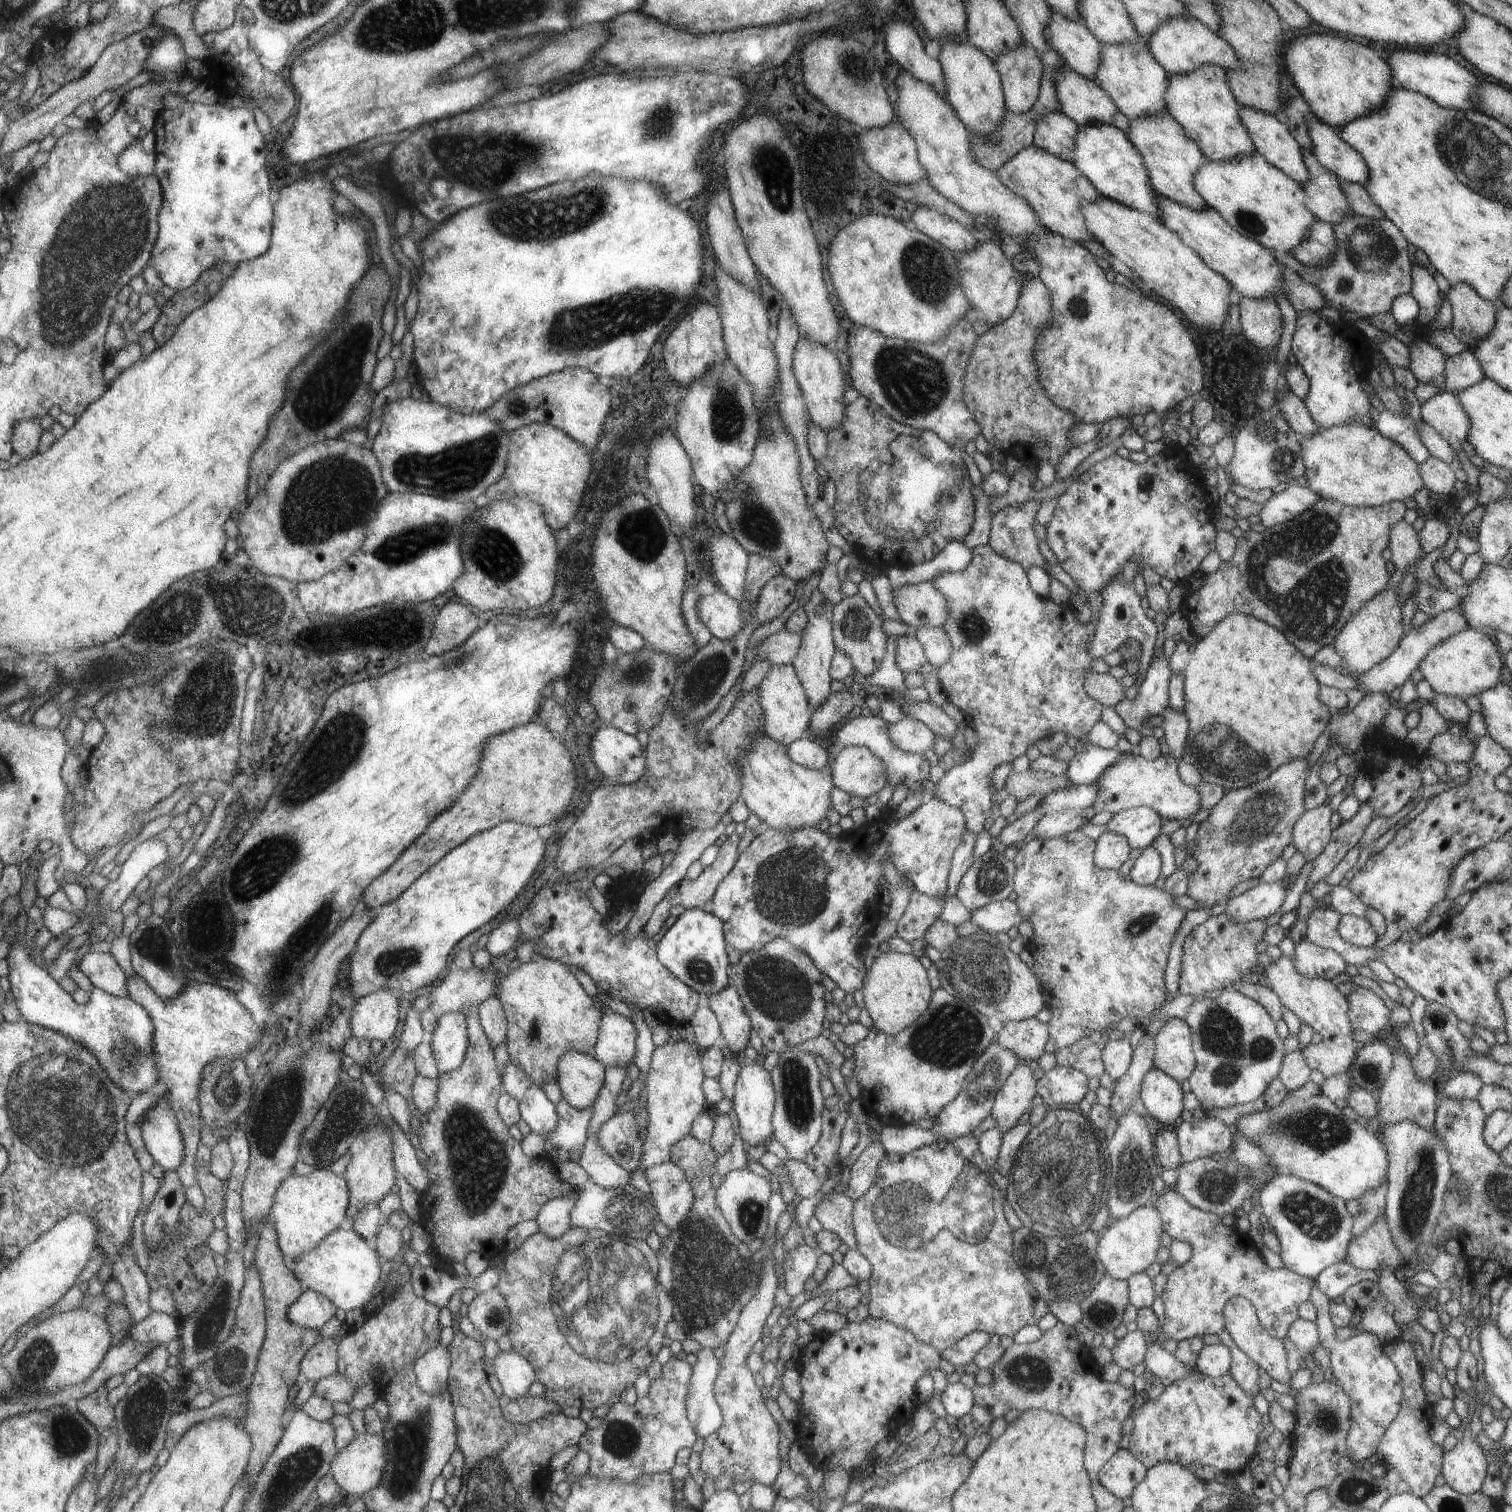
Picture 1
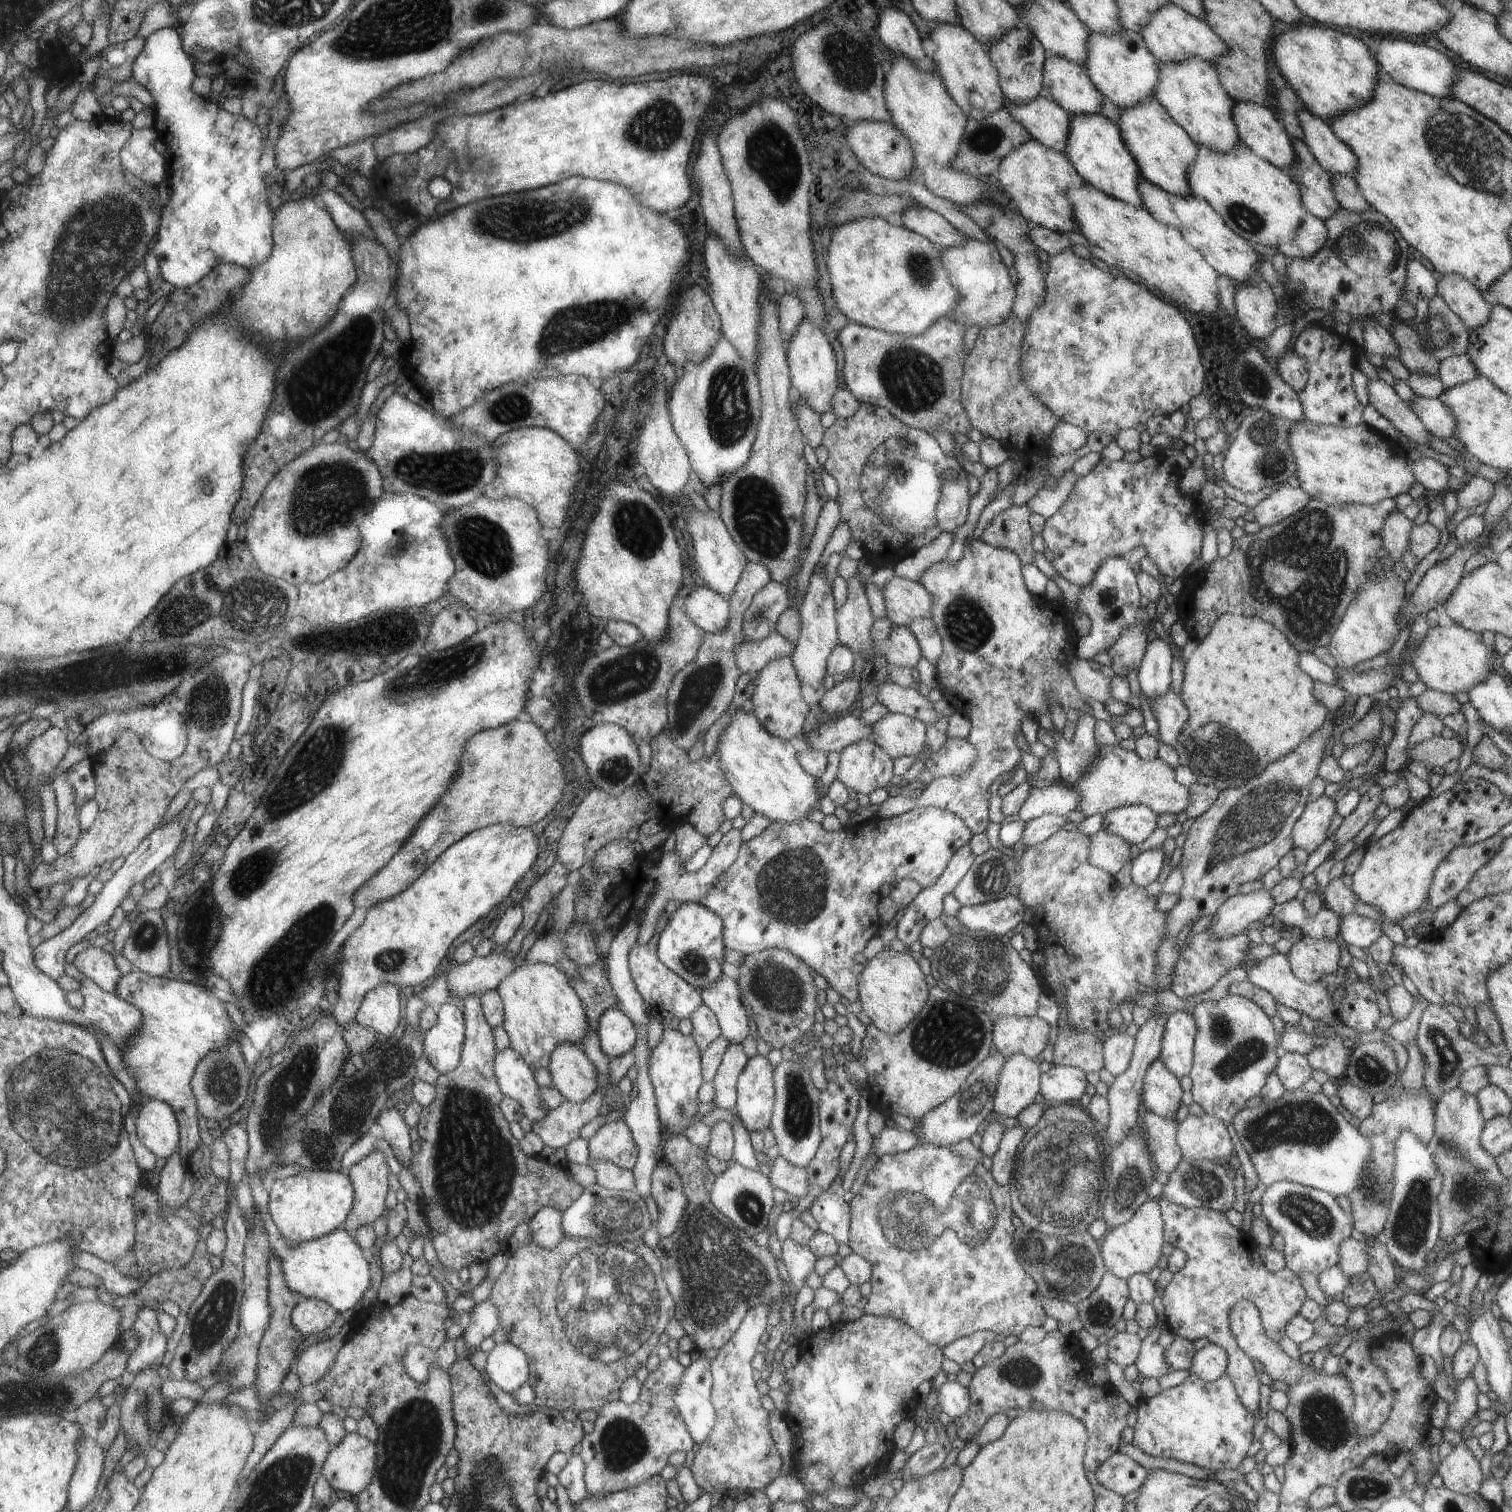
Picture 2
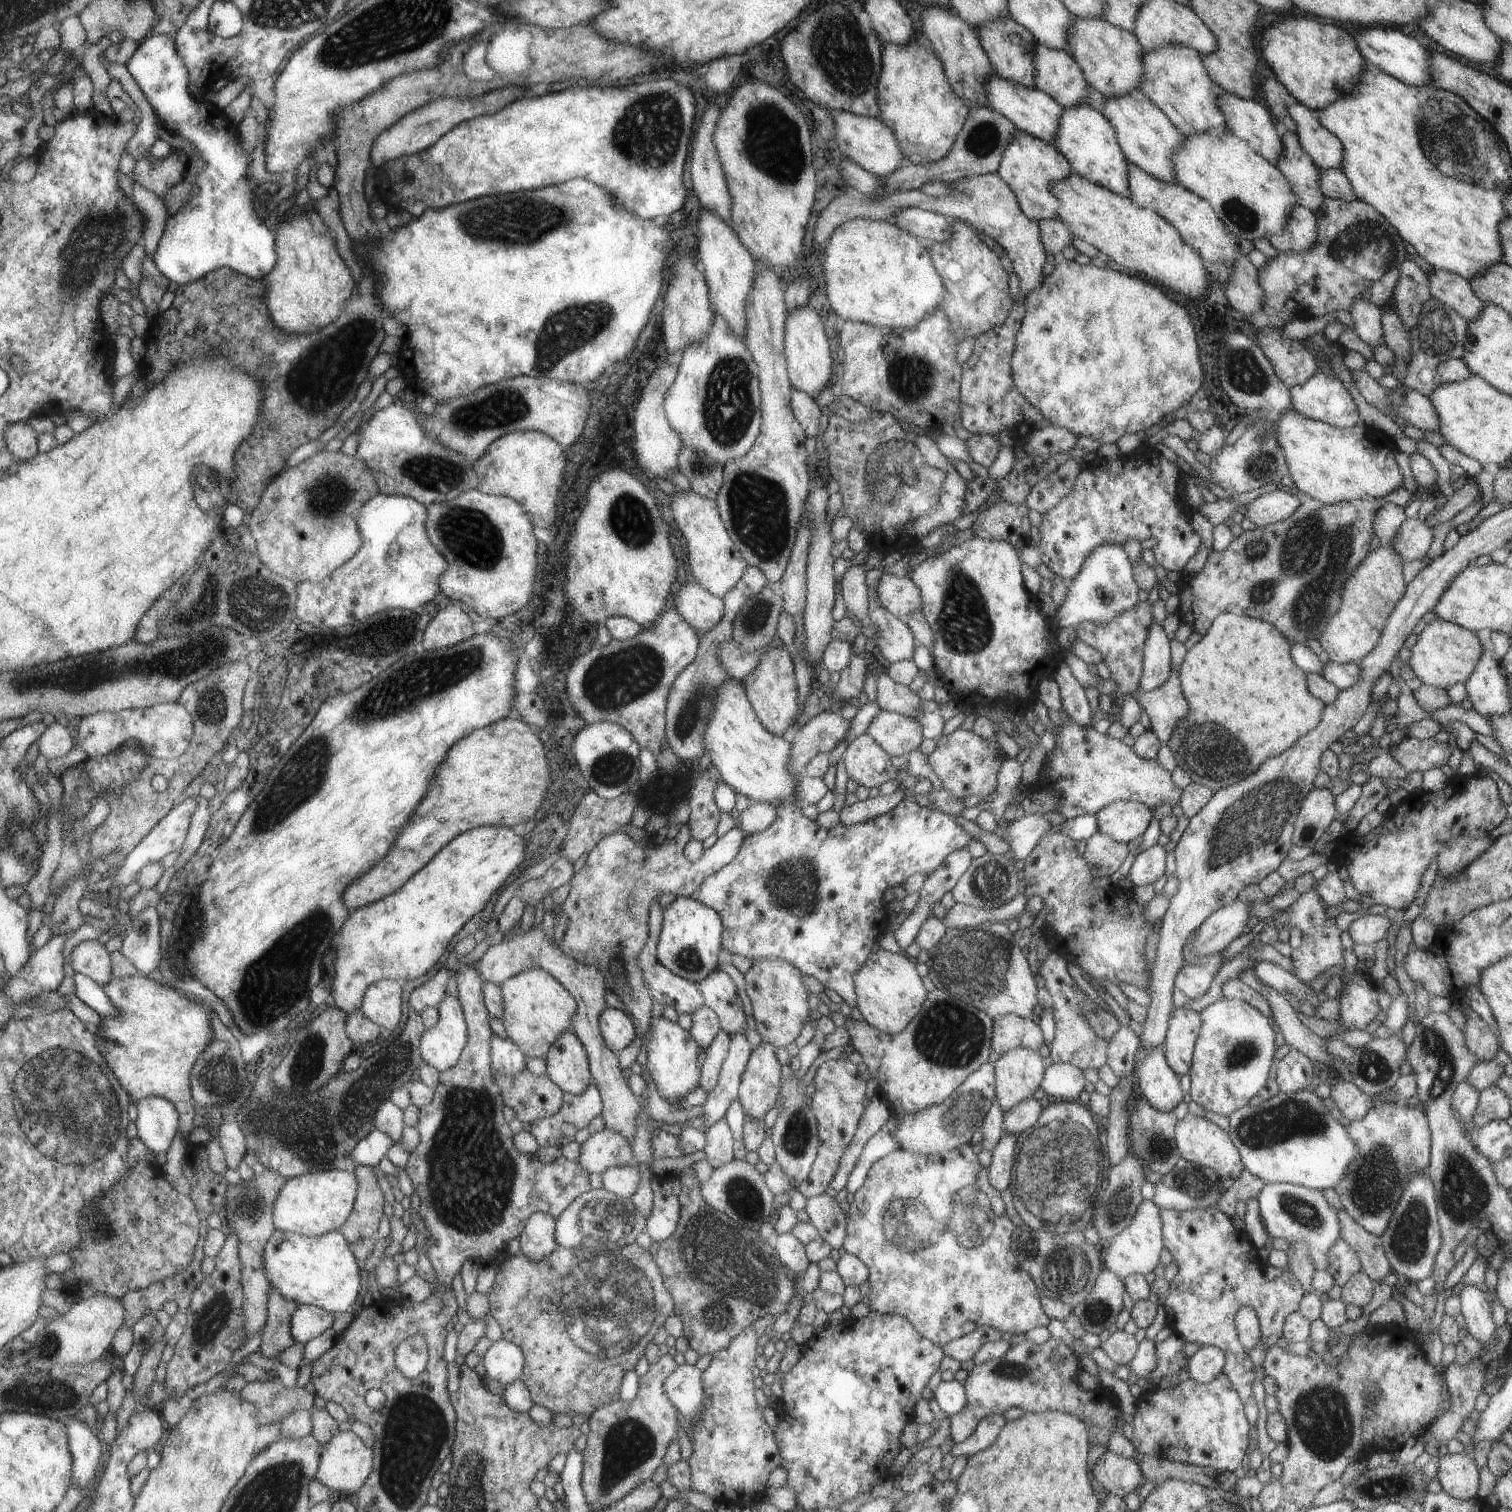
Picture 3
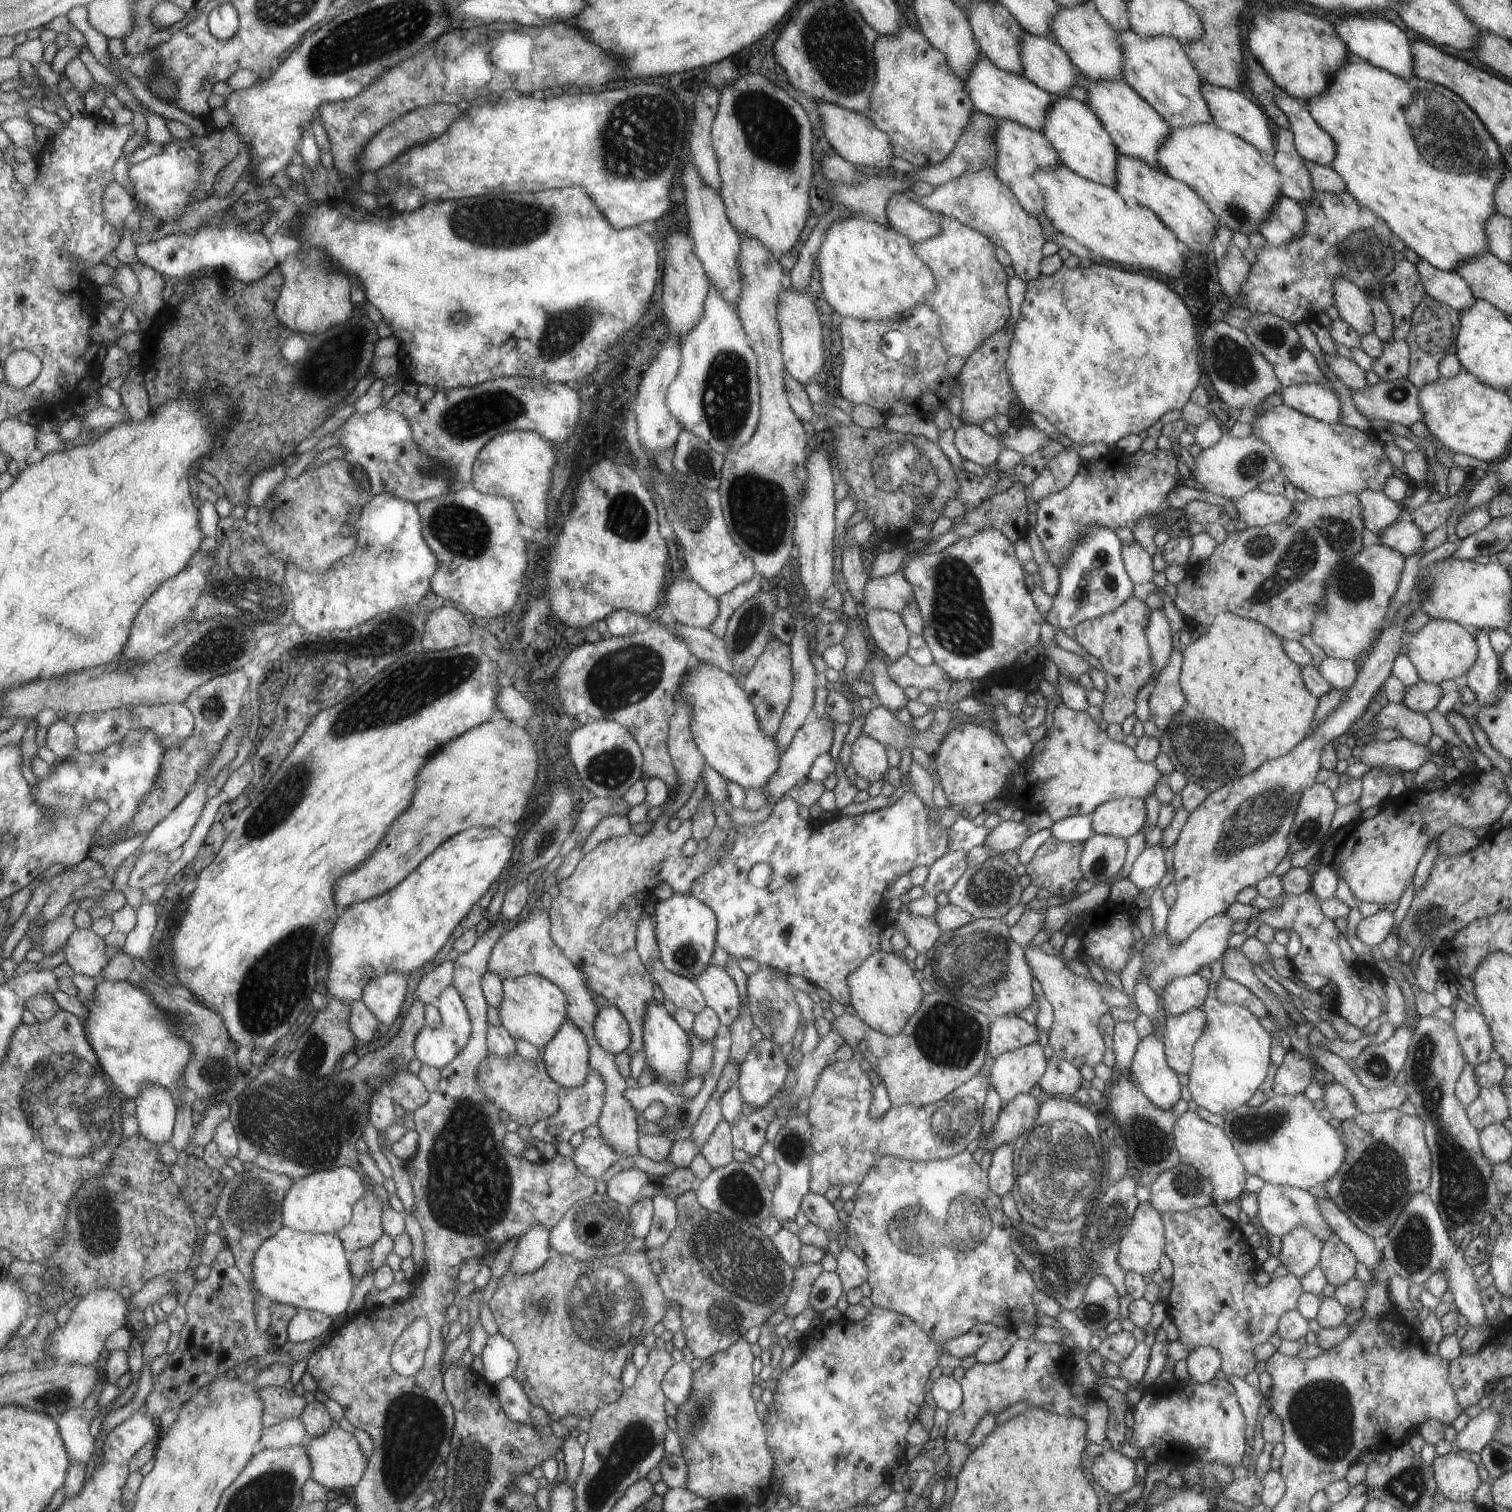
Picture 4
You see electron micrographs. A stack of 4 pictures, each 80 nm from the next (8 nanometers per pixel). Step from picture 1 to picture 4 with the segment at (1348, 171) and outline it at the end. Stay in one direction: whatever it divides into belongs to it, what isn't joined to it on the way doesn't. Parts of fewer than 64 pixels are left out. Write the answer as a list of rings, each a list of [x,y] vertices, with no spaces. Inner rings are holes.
[[[1284,92],[1275,95],[1275,104],[1290,121],[1300,156],[1319,166],[1330,166],[1336,158],[1336,141],[1313,120],[1308,105]]]

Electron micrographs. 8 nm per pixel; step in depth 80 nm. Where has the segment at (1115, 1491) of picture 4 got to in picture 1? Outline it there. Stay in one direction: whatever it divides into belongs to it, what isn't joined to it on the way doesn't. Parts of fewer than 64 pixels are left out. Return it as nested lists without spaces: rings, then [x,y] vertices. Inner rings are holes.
[[[1121,1449],[1100,1469],[1098,1480],[1113,1497],[1123,1499],[1132,1495],[1146,1475],[1146,1466],[1126,1449]]]

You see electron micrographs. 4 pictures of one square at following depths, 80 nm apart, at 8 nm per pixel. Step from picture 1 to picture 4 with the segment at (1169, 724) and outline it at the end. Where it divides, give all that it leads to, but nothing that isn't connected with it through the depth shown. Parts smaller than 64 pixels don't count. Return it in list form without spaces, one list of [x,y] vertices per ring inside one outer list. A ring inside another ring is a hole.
[[[1172,648],[1167,664],[1159,672],[1159,676],[1155,680],[1155,686],[1153,686],[1153,692],[1147,698],[1149,716],[1151,716],[1159,736],[1163,734],[1165,724],[1169,724],[1171,718],[1185,706],[1185,698],[1181,693],[1178,680],[1181,660],[1182,652]]]

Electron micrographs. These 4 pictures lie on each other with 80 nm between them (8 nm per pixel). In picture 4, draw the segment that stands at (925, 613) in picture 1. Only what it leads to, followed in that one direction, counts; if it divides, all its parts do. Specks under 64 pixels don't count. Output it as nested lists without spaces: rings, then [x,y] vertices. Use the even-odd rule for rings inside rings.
[[[899,571],[881,577],[868,578],[863,586],[864,611],[886,609],[900,614],[914,598],[913,586]]]

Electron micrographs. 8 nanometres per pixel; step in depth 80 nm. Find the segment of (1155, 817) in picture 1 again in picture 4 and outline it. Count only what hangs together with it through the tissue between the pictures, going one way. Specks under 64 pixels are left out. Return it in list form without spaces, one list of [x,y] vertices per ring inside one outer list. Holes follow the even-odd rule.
[[[1124,797],[1101,804],[1090,815],[1093,833],[1127,839],[1146,821],[1144,800]]]

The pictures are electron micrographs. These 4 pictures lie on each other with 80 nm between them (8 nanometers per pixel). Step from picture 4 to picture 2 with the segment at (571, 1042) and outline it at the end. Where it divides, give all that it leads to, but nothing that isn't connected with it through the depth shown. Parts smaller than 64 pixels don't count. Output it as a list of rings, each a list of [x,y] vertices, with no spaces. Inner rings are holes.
[[[561,1044],[549,1070],[555,1087],[573,1104],[589,1100],[600,1089],[601,1070],[580,1044]]]

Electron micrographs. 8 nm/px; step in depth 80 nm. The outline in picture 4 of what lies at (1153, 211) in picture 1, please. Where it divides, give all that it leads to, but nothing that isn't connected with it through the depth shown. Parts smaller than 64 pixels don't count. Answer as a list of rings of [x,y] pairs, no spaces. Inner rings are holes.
[[[1055,98],[1053,108],[1049,108],[1048,123],[1043,128],[1042,136],[1047,137],[1053,149],[1060,154],[1060,165],[1085,180],[1115,189],[1118,163],[1116,146],[1112,144],[1112,136],[1105,129],[1104,122],[1087,104],[1071,98]]]

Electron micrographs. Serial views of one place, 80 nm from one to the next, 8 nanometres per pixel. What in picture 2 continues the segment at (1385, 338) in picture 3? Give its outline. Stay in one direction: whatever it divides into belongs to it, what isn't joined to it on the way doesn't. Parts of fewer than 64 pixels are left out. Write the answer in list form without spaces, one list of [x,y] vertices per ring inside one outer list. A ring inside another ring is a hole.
[[[1393,319],[1393,324],[1389,328],[1391,338],[1397,344],[1399,350],[1399,362],[1409,370],[1409,372],[1417,372],[1417,374],[1427,374],[1427,376],[1435,376],[1439,372],[1440,361],[1431,356],[1429,352],[1421,350],[1421,340],[1414,332],[1410,325],[1401,324]]]

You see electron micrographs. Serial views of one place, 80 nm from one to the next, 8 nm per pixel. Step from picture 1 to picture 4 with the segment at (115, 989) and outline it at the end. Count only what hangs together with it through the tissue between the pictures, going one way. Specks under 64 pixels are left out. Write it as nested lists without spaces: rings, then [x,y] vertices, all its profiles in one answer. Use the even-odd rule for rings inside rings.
[[[79,929],[65,945],[66,962],[75,974],[100,978],[109,962],[107,947],[104,938],[92,929]]]

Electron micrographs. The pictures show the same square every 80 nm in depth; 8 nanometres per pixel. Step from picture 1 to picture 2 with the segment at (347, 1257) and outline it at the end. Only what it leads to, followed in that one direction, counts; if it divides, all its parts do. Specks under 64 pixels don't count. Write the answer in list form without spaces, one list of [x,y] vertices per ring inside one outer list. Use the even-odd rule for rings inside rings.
[[[278,1227],[273,1228],[269,1234],[273,1252],[281,1260],[285,1268],[285,1278],[293,1292],[299,1292],[306,1298],[327,1300],[338,1312],[355,1310],[357,1302],[362,1300],[363,1294],[370,1288],[371,1280],[370,1253],[361,1248],[356,1236],[339,1228],[317,1240],[291,1246]]]

